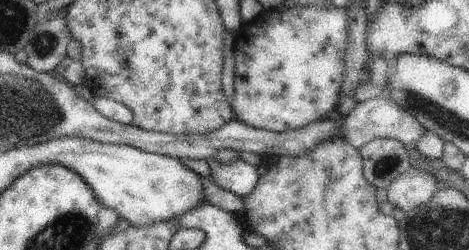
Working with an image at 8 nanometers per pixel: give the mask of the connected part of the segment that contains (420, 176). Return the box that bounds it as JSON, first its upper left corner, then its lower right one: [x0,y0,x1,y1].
[387,167,439,211]

